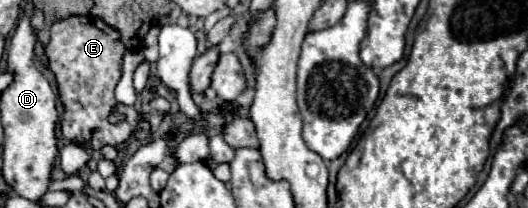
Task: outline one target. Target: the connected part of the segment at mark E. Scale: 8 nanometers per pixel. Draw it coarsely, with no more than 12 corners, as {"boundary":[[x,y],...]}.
{"boundary":[[97,17],[53,23],[45,47],[63,137],[101,149],[149,129],[111,123],[125,45]]}

